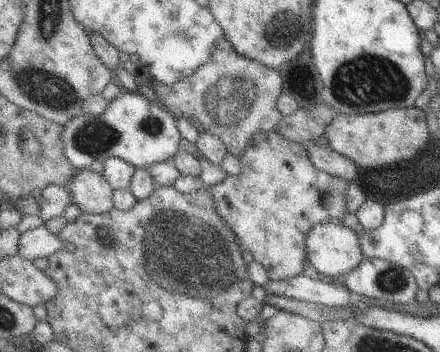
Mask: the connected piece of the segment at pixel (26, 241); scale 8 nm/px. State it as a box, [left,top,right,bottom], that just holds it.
[17,224,61,262]

